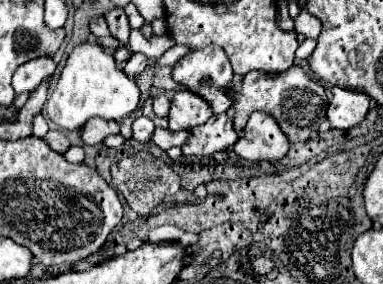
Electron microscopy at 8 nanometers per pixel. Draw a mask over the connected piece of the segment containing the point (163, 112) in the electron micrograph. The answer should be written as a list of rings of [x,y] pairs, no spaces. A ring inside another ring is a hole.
[[[155,96],[153,98],[153,110],[157,116],[167,116],[171,108],[171,102],[167,100],[167,96]]]

